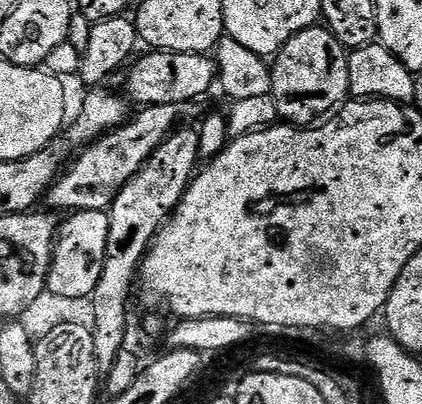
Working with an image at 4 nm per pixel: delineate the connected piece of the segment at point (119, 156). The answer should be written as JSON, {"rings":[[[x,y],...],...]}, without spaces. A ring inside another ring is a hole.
{"rings":[[[179,103],[174,105],[154,105],[145,107],[138,111],[138,115],[131,116],[126,122],[120,124],[115,130],[105,132],[102,138],[95,143],[89,144],[83,148],[75,159],[61,172],[59,178],[53,183],[46,196],[47,206],[54,211],[64,209],[66,213],[75,213],[77,211],[102,211],[111,208],[114,200],[117,199],[121,189],[129,183],[144,167],[148,158],[150,158],[158,148],[166,142],[169,135],[177,130],[180,118],[184,115],[185,108]]]}

